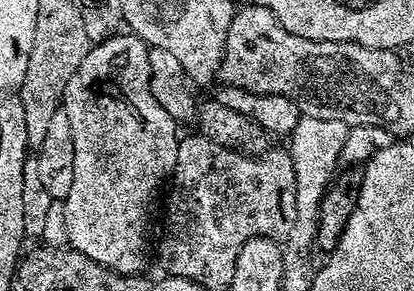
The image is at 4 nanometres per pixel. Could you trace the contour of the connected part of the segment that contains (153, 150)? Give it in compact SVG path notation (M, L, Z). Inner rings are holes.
M119 33L112 36L110 39L105 39L102 43L95 43L90 48L90 52L84 57L84 61L80 61L80 69L76 69L76 73L72 73L72 81L68 81L68 89L64 89L64 97L62 98L62 106L60 110L64 113L68 113L68 121L72 124L72 145L76 145L76 166L74 173L74 180L72 180L72 189L68 192L68 197L62 203L62 208L64 209L64 225L66 226L66 237L69 246L73 247L75 251L84 253L84 257L88 257L92 261L96 261L100 265L104 265L108 269L113 271L119 271L122 275L136 275L145 272L146 267L146 250L151 250L152 239L150 243L150 202L154 199L154 194L158 191L158 186L165 184L167 180L173 176L174 166L176 165L176 153L178 152L178 140L180 138L180 130L178 131L179 124L174 120L169 113L160 106L160 101L156 101L156 97L152 97L150 92L150 65L148 63L148 57L150 56L150 47L142 39L139 39L137 35L133 33Z

